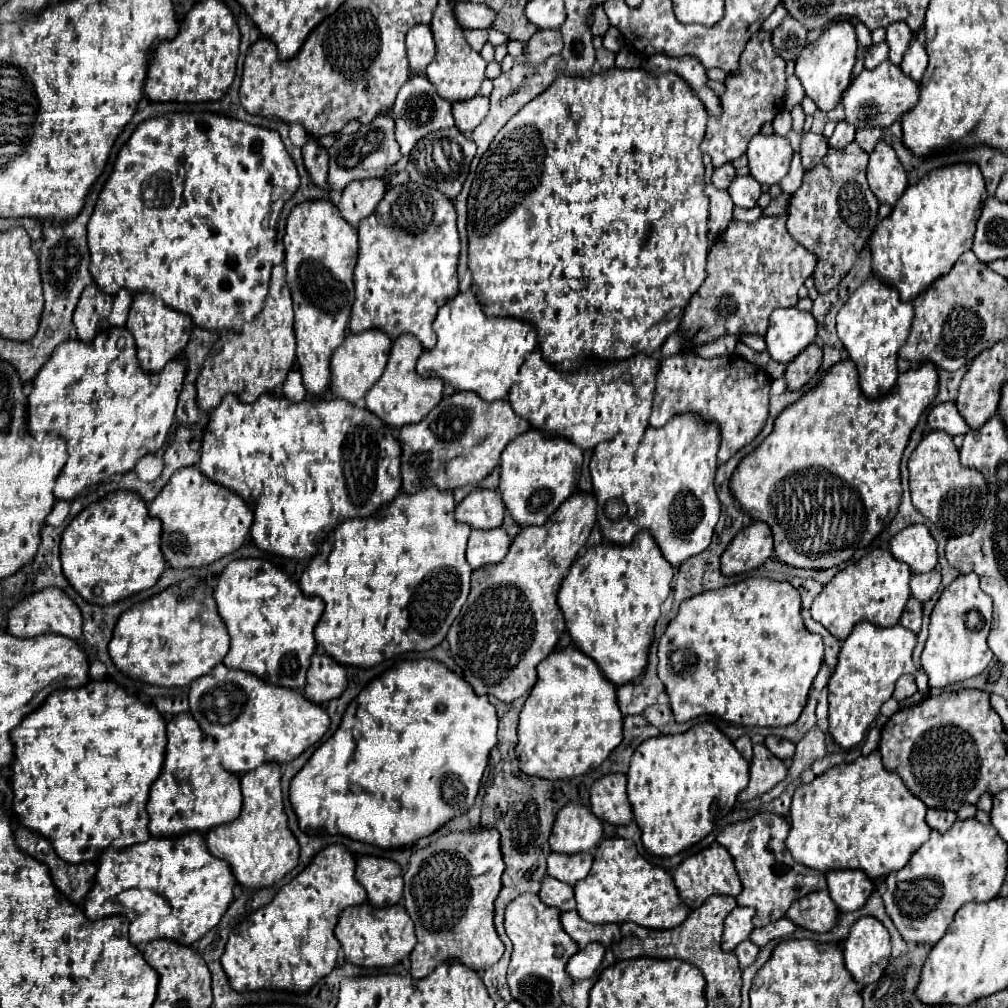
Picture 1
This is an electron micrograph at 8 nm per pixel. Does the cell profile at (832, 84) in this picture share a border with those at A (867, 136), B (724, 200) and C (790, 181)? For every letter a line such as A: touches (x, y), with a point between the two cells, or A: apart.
A: apart
B: apart
C: apart

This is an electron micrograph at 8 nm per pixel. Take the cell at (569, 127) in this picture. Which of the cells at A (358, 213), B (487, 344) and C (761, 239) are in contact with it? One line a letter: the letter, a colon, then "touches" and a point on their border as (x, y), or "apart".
A: apart
B: touches (506, 316)
C: touches (698, 288)

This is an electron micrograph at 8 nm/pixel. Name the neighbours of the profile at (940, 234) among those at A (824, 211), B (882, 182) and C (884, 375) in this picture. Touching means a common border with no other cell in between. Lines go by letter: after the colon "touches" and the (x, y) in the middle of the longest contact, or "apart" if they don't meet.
A: touches (872, 232)
B: touches (901, 196)
C: touches (892, 286)

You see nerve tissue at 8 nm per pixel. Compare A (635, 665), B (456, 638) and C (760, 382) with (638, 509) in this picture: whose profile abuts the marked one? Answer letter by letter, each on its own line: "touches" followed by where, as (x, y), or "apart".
A: touches (655, 542)
B: touches (597, 506)
C: touches (701, 420)

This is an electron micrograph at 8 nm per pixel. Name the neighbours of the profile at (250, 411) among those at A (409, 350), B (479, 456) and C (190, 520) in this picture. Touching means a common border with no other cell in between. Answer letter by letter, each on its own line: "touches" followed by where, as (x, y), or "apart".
A: touches (377, 417)
B: touches (399, 459)
C: touches (233, 492)

